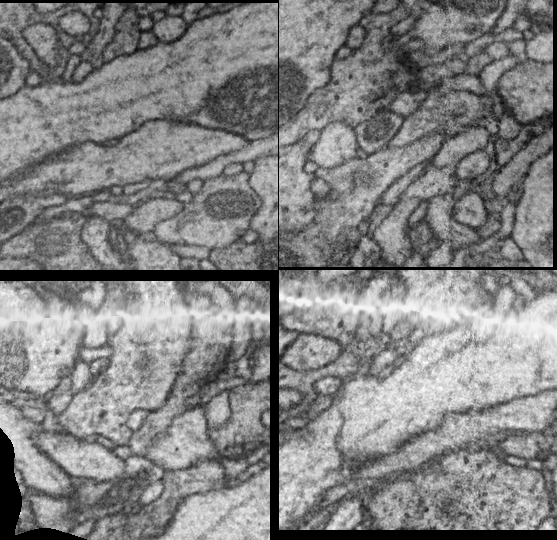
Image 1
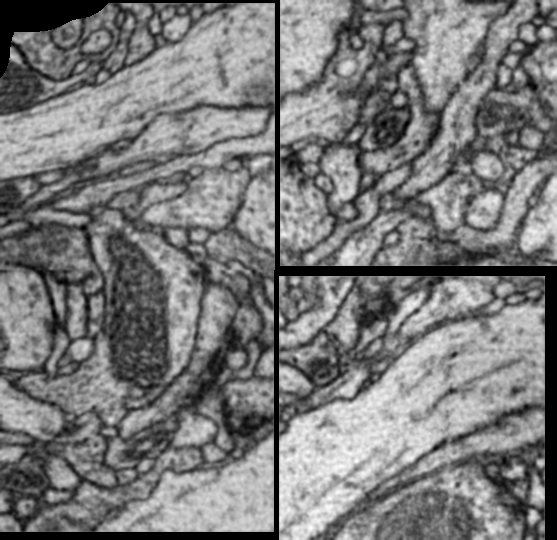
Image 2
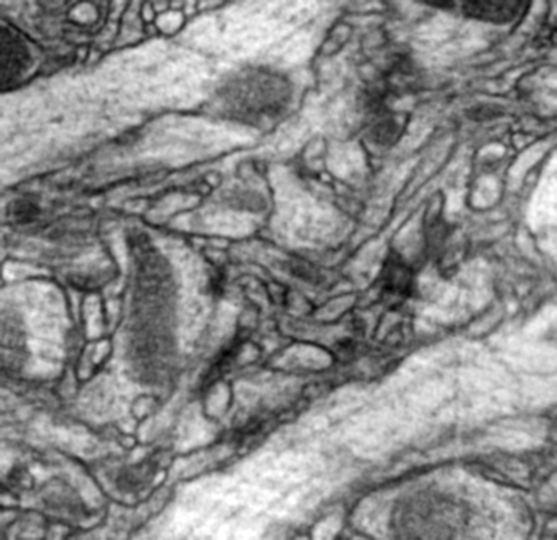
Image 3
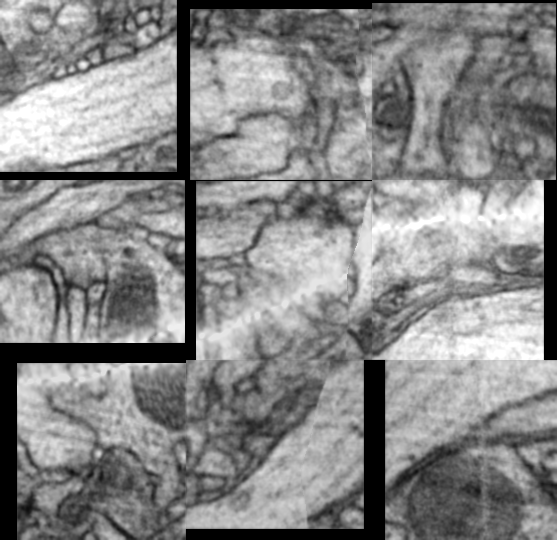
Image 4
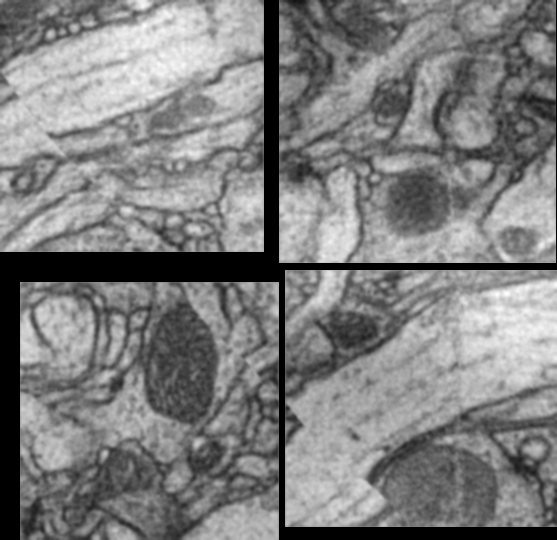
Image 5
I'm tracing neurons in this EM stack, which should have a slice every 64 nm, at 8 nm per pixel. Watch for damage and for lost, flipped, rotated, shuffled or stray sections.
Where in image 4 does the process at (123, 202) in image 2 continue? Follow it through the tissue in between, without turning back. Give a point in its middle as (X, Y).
(149, 205)

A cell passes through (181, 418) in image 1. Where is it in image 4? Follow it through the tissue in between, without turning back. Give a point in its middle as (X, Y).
(215, 464)

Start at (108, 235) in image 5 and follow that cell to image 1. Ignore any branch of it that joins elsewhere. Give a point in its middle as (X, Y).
(58, 245)

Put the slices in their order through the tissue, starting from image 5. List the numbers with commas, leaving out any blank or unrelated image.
5, 4, 2, 3, 1

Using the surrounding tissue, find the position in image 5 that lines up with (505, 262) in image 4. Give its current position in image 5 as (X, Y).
(506, 250)

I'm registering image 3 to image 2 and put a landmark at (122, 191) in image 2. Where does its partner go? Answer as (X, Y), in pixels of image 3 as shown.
(143, 197)

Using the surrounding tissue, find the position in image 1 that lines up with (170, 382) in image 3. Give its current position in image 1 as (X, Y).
(167, 397)

